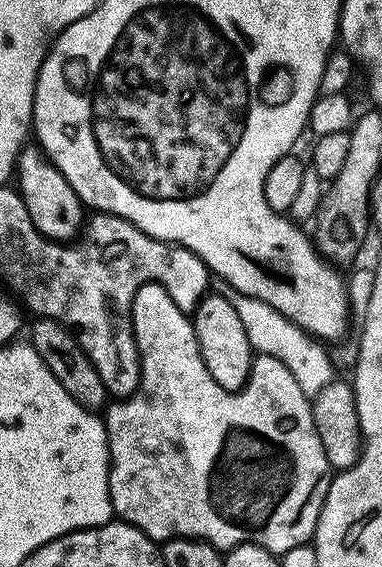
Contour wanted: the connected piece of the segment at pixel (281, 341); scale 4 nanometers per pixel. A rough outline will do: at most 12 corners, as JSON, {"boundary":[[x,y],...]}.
{"boundary":[[219,282],[258,355],[317,397],[335,382],[325,346],[266,303]]}

